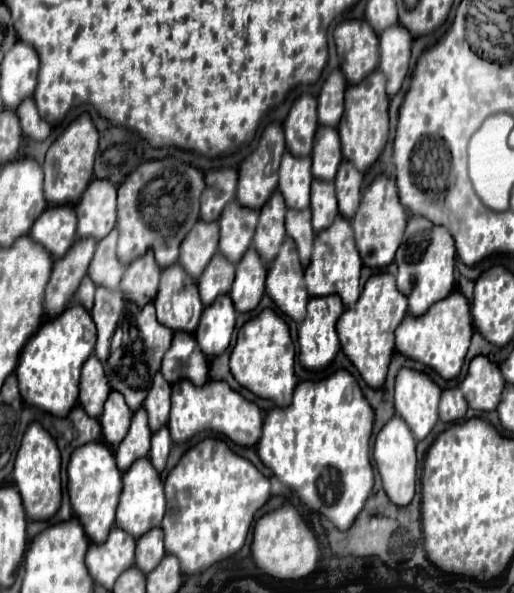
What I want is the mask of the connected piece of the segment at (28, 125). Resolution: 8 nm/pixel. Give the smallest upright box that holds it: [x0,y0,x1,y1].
[16,99,50,141]

